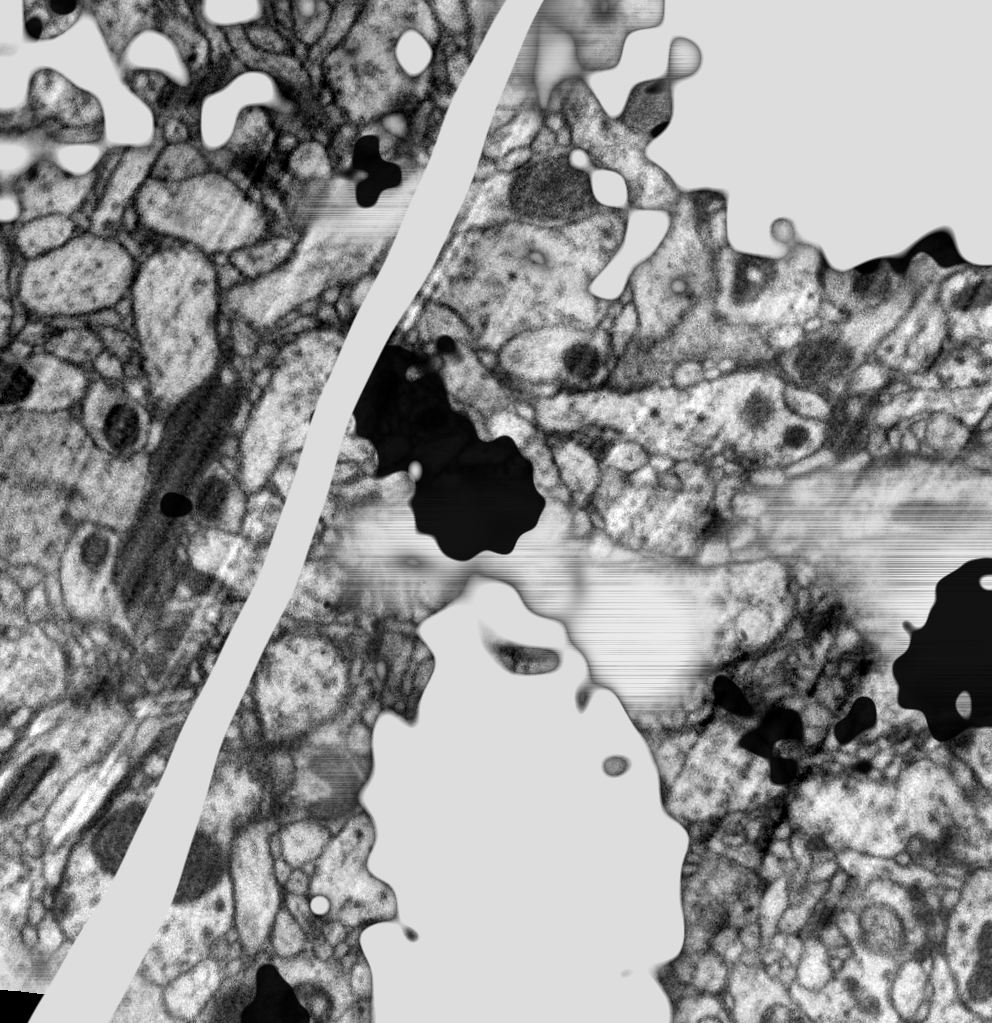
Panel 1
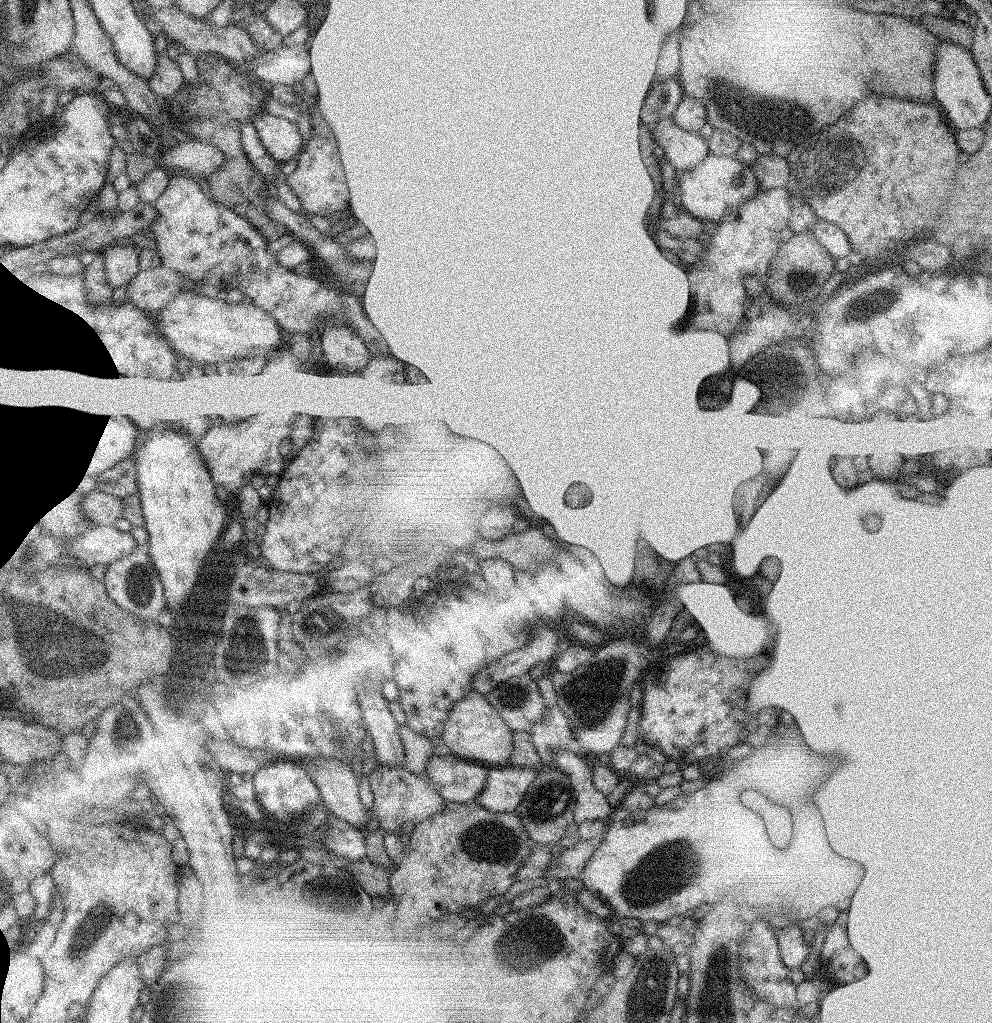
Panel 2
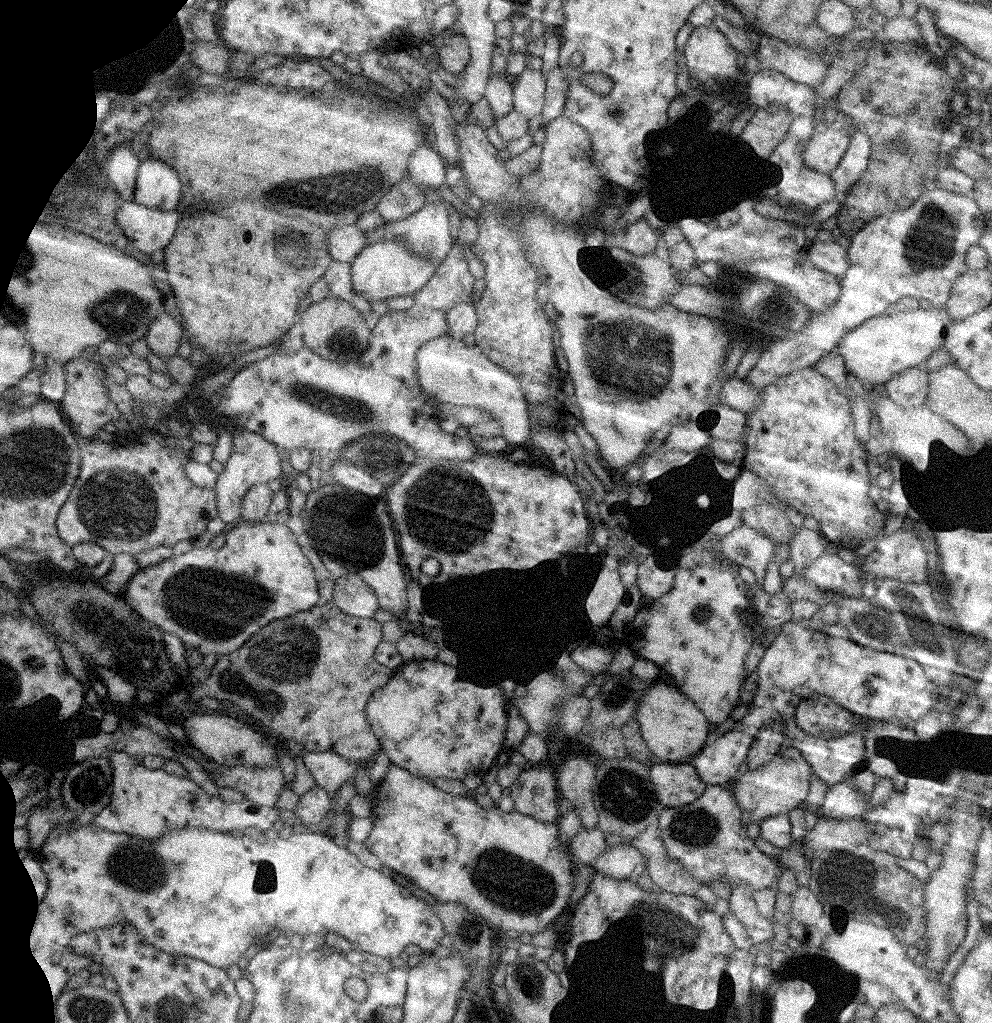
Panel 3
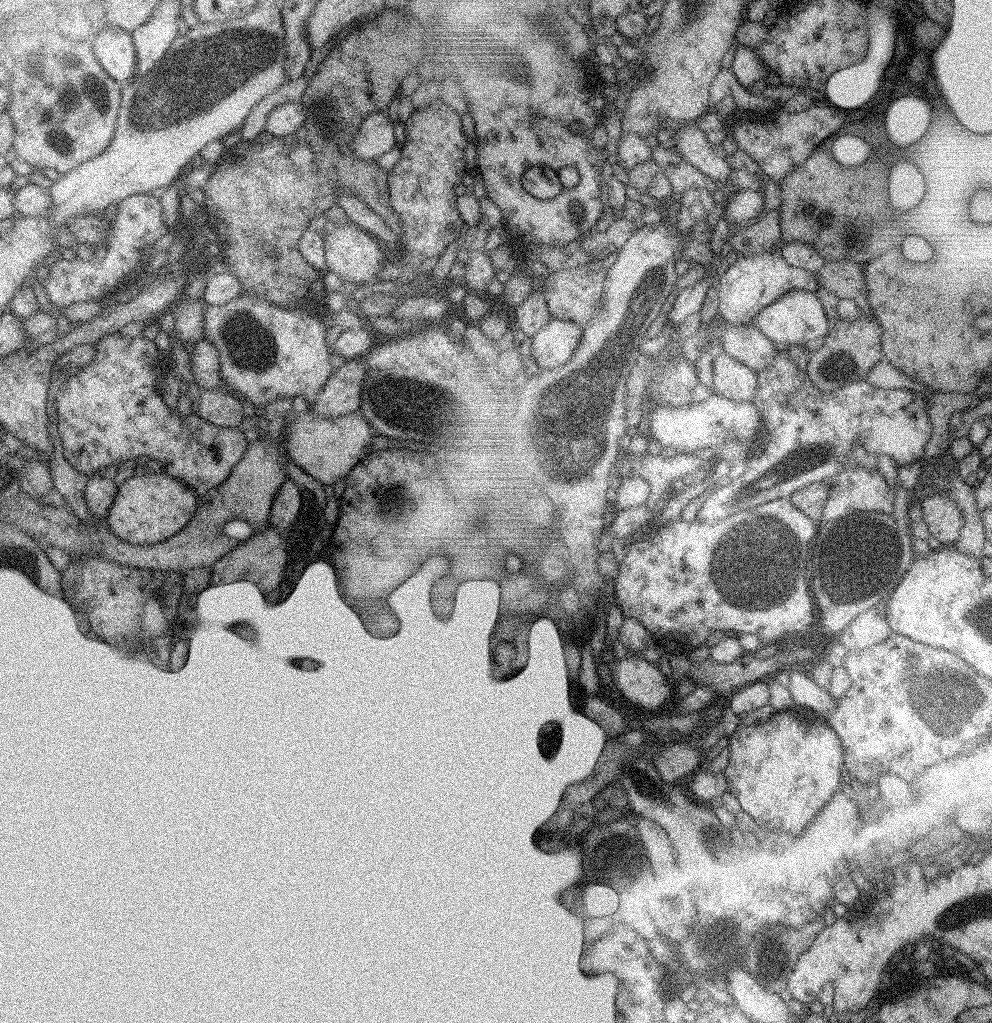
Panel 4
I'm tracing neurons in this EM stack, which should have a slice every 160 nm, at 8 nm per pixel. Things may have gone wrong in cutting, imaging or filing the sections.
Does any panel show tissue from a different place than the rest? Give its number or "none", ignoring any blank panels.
none

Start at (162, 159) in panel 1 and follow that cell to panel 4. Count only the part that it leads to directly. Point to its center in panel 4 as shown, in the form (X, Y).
(219, 409)

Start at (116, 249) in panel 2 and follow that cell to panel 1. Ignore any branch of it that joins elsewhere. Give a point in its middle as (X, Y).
(136, 161)

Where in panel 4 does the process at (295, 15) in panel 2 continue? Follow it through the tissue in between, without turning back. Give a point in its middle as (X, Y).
(284, 120)

